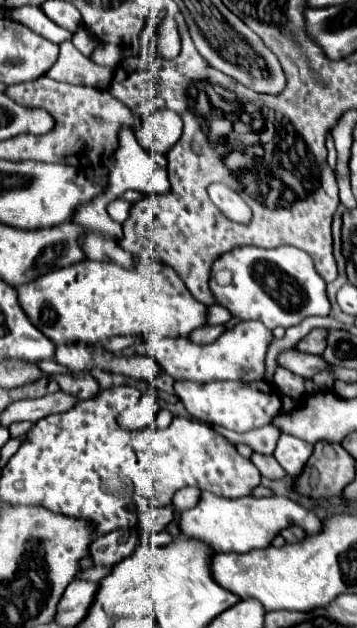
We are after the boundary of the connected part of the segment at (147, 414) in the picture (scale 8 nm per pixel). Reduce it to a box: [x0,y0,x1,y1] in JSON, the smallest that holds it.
[119,395,159,431]

